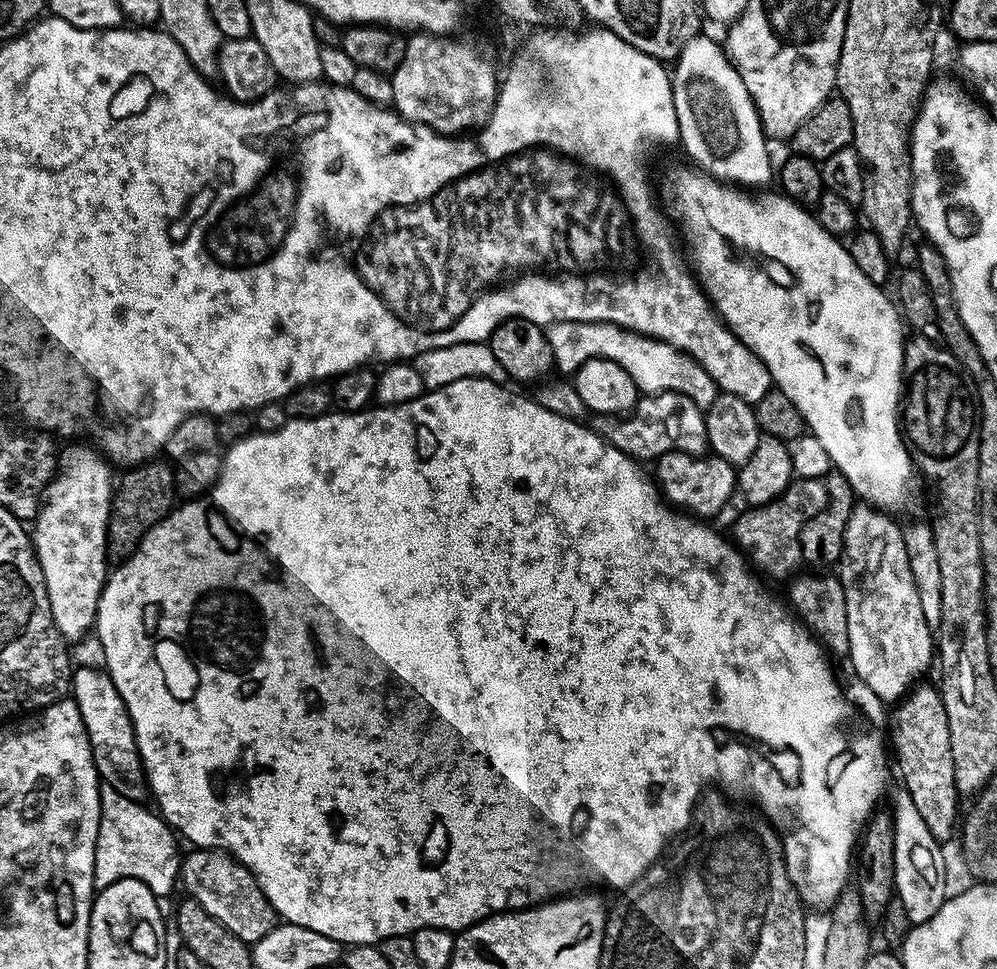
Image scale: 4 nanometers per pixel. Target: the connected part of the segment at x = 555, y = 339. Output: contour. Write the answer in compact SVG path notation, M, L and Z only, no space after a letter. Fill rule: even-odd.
M558 322L546 328L554 368L560 374L574 374L590 358L606 358L618 362L630 378L634 378L641 393L677 392L686 394L696 405L706 410L716 401L718 389L716 380L696 361L680 348L664 340L655 340L652 336L643 336L631 332L628 328L619 328L617 324L599 324L598 322Z

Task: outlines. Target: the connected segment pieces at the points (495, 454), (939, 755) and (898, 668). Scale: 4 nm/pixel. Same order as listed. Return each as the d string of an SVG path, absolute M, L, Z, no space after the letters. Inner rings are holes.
M462 378L441 388L425 391L423 396L410 402L369 406L363 412L333 410L313 420L289 419L282 430L257 431L242 438L223 453L222 459L220 474L208 491L189 499L189 504L181 503L173 507L164 519L144 535L135 552L121 563L124 565L111 569L100 592L94 632L100 635L100 648L104 651L103 667L130 714L146 788L150 796L156 799L155 807L159 815L173 832L181 837L184 835L192 843L193 849L215 848L246 866L250 874L254 874L262 894L281 921L306 926L306 930L318 930L318 934L334 938L341 946L376 946L391 936L407 936L423 928L447 928L456 934L487 916L534 908L537 904L592 886L588 884L605 884L608 888L623 890L660 859L673 837L687 829L693 808L709 786L715 786L736 798L752 796L751 803L758 806L764 819L769 820L772 829L779 834L790 882L794 882L800 899L809 909L827 909L849 887L848 867L854 864L858 833L877 811L876 803L888 780L890 760L884 757L885 741L883 744L879 734L871 732L864 725L855 706L844 697L832 673L833 661L826 655L820 641L791 611L784 612L783 606L770 593L763 592L758 581L752 580L747 572L749 561L733 541L728 538L723 540L708 525L711 523L677 510L662 498L655 479L649 473L647 476L637 461L614 447L595 428L552 413L534 398L528 397L527 400L522 393L511 392L504 384L482 378Z
M917 687L915 691L911 693L907 698L901 699L899 703L895 705L896 708L892 712L892 744L890 740L890 748L896 751L896 760L894 756L894 764L900 767L900 776L904 779L902 784L903 791L910 794L910 802L914 802L914 807L917 808L918 814L922 817L922 822L926 822L926 827L930 829L930 834L935 840L941 842L947 842L948 839L955 837L958 832L958 817L961 815L960 803L962 803L962 797L956 790L956 783L954 782L954 754L950 754L950 722L946 722L946 706L944 700L939 694L939 691L935 687L932 688L920 688Z
M860 502L853 507L844 531L844 550L838 561L838 575L846 594L846 626L850 638L847 659L852 660L857 678L864 680L865 686L878 699L896 702L907 697L917 683L915 680L926 675L931 664L933 667L934 628L928 623L926 614L922 614L922 598L918 598L918 586L910 570L904 532L892 520L895 519L889 513L867 503Z

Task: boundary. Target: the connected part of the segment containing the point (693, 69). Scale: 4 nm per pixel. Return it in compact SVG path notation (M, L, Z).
M698 34L680 51L671 69L672 97L674 110L678 118L680 131L679 143L684 144L684 150L699 171L713 176L714 179L728 186L747 186L756 190L759 184L773 179L774 164L768 157L769 141L764 135L764 127L760 124L760 116L756 112L754 102L738 74L738 70L728 59L727 51L719 43L716 44L705 34Z

